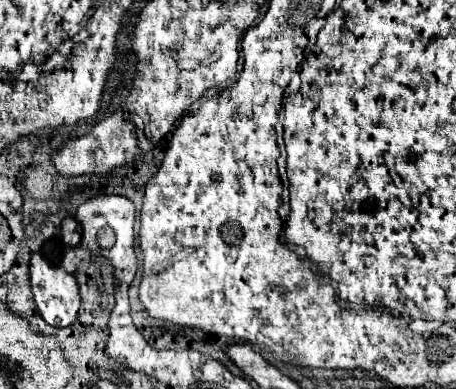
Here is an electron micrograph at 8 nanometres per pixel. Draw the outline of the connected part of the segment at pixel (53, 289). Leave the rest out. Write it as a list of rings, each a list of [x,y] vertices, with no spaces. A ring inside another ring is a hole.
[[[65,270],[63,276],[31,274],[31,288],[35,288],[35,304],[47,324],[73,324],[79,310],[79,286],[71,274]]]

